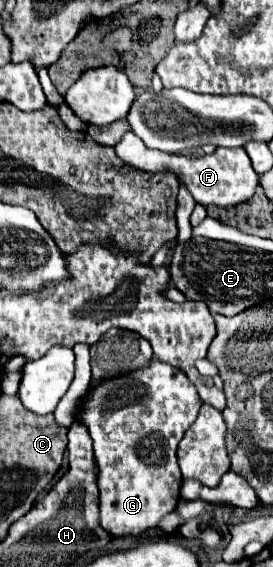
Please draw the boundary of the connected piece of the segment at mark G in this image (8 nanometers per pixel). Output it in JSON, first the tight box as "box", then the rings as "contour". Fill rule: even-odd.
{"box":[77,359,201,537],"contour":[[[153,359],[145,369],[137,369],[125,377],[101,383],[87,393],[85,401],[81,401],[77,417],[89,427],[95,447],[101,525],[113,537],[139,537],[145,531],[157,527],[161,517],[177,509],[179,487],[183,481],[181,469],[177,465],[177,445],[191,423],[197,419],[199,407],[201,399],[185,373],[157,359]]]}

